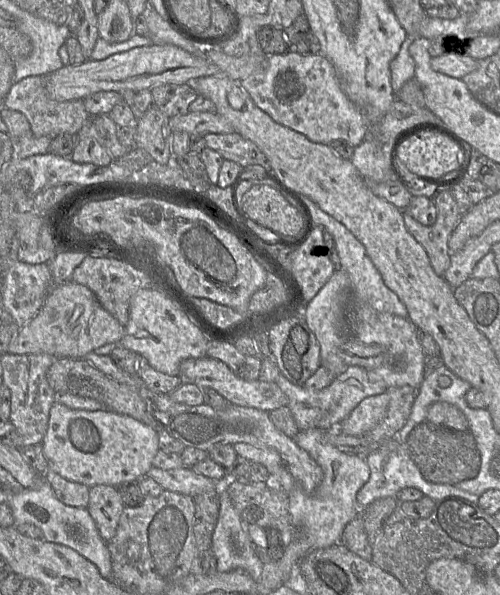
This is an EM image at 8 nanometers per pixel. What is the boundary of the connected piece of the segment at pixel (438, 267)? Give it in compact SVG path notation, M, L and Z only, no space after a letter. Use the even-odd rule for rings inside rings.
M449 188L437 193L433 201L437 218L431 226L421 224L407 210L402 212L407 230L425 249L435 273L443 277L450 265L449 238L464 213L459 211Z

